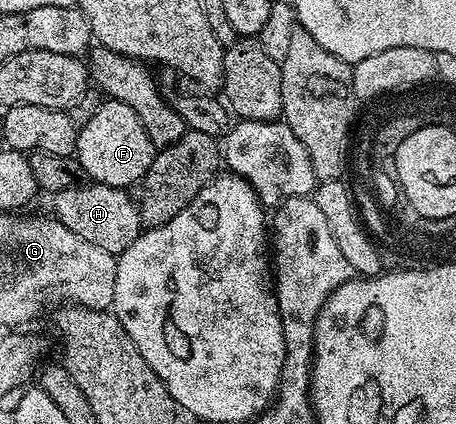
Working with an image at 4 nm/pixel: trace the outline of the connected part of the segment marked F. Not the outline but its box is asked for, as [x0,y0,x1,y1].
[73,99,157,189]

